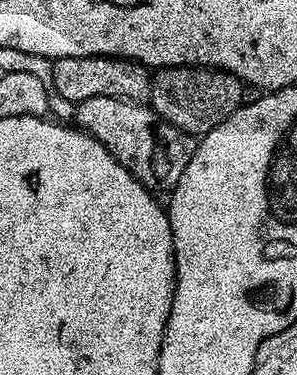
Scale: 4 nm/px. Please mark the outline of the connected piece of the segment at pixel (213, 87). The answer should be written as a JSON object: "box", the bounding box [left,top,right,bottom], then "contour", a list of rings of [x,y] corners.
{"box":[150,65,244,135],"contour":[[[167,65],[159,68],[150,78],[151,109],[174,125],[181,133],[201,135],[212,131],[224,119],[236,112],[242,104],[244,85],[232,73],[217,67],[199,67],[196,65]]]}

